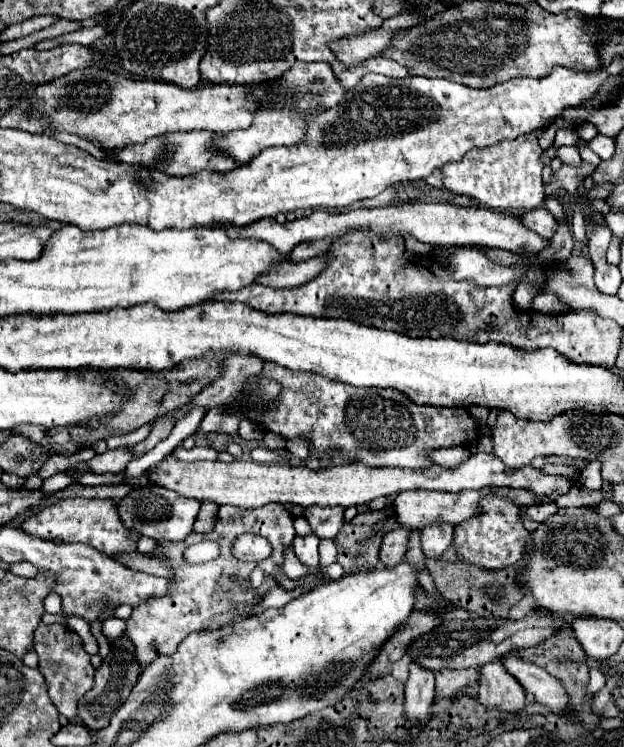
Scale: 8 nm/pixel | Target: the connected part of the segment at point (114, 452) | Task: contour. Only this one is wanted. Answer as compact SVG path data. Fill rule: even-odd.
M118 447L118 449L108 449L102 455L96 455L94 459L88 461L92 473L120 473L130 461L134 453L130 447Z

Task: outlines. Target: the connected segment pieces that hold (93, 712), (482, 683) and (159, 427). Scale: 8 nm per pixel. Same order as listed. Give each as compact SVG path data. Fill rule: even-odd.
M126 635L116 637L112 641L110 653L104 657L102 665L96 669L94 687L80 699L78 711L80 711L82 723L90 729L104 729L110 723L110 717L116 713L116 709L120 709L120 705L128 699L132 687L138 681L138 675L140 675L140 663L136 661L134 643Z
M492 661L480 667L478 701L506 713L518 713L524 709L526 691L516 677L506 671L502 661Z
M160 417L160 419L156 419L154 425L152 425L150 437L148 437L146 441L142 441L142 443L138 443L138 445L132 447L132 451L136 453L136 457L142 455L142 453L146 453L146 451L150 451L156 443L164 441L164 439L170 435L172 427L174 427L174 419L172 419L172 417Z

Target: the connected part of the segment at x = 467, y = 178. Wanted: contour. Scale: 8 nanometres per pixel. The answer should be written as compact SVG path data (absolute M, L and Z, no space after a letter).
M534 133L520 135L512 141L500 141L500 145L494 145L492 149L480 149L480 151L468 151L462 161L446 165L444 185L448 191L458 195L470 195L480 201L480 205L488 209L500 209L500 211L530 211L542 205L542 199L546 199L544 185L540 179L540 161L528 159L526 153L534 153L534 143L538 143Z

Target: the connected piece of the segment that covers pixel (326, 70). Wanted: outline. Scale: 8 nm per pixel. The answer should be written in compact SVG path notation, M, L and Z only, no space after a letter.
M294 63L292 69L282 73L276 79L264 81L262 89L256 85L256 113L254 121L246 131L232 131L228 135L216 137L216 149L230 155L236 161L236 167L248 165L262 149L274 145L296 145L306 135L308 119L318 117L328 107L334 107L346 101L346 89L340 79L334 75L328 63Z

